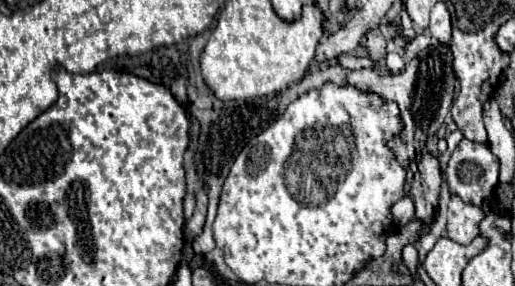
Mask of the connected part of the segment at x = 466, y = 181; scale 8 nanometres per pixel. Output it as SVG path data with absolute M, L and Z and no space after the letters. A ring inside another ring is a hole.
M468 139L458 143L444 173L450 193L476 207L480 207L484 197L488 197L498 185L496 157L488 145L472 143Z

